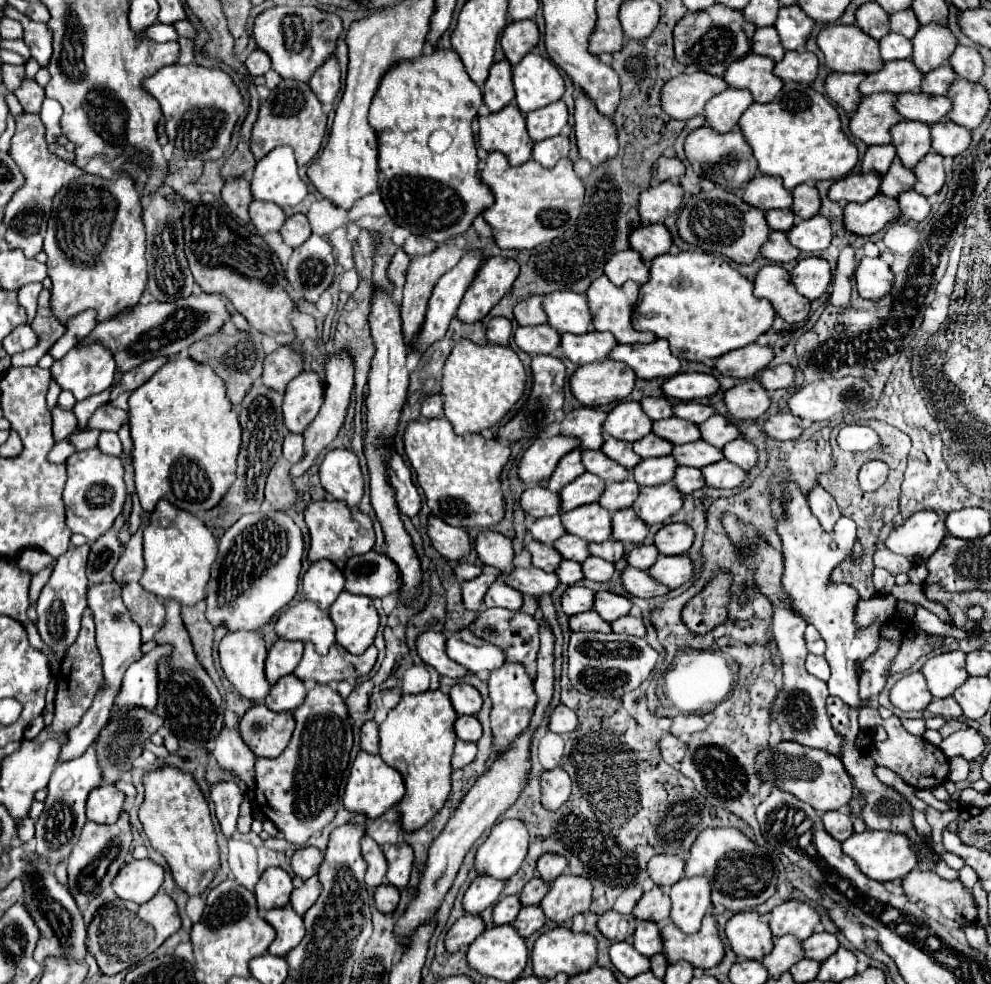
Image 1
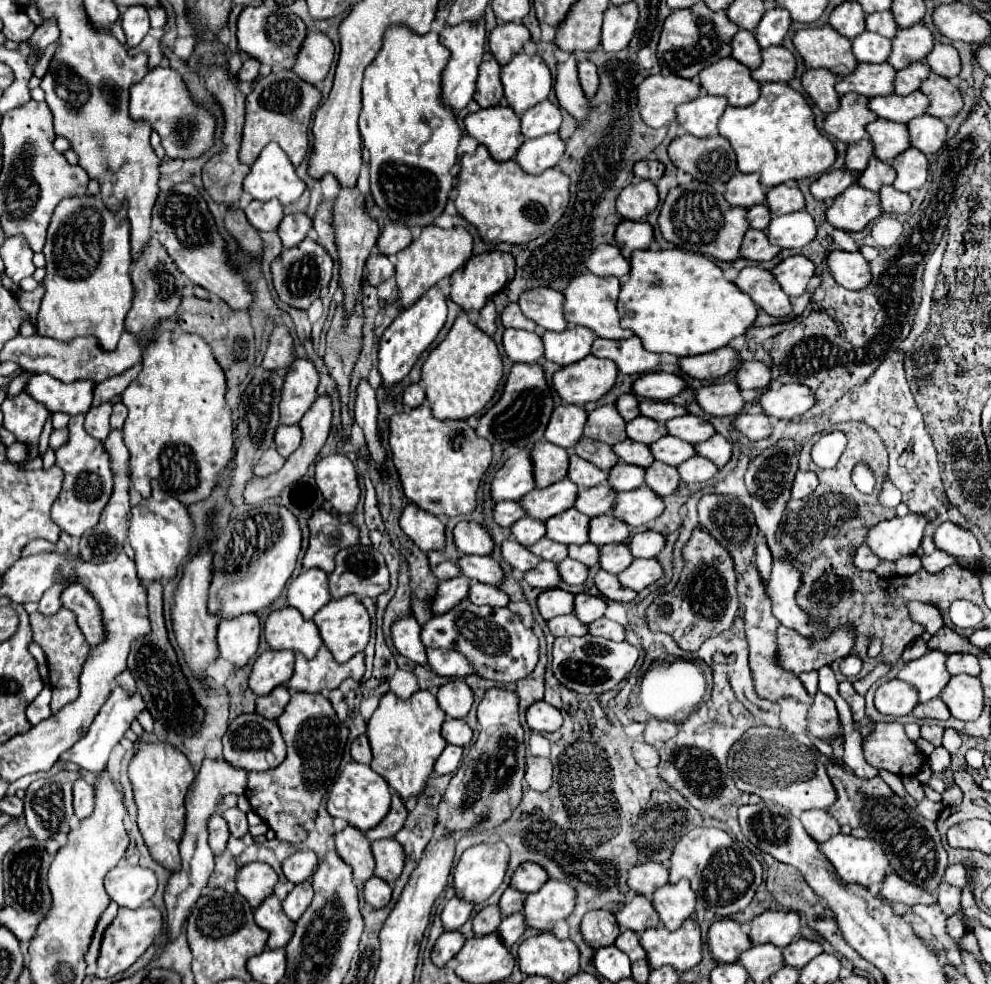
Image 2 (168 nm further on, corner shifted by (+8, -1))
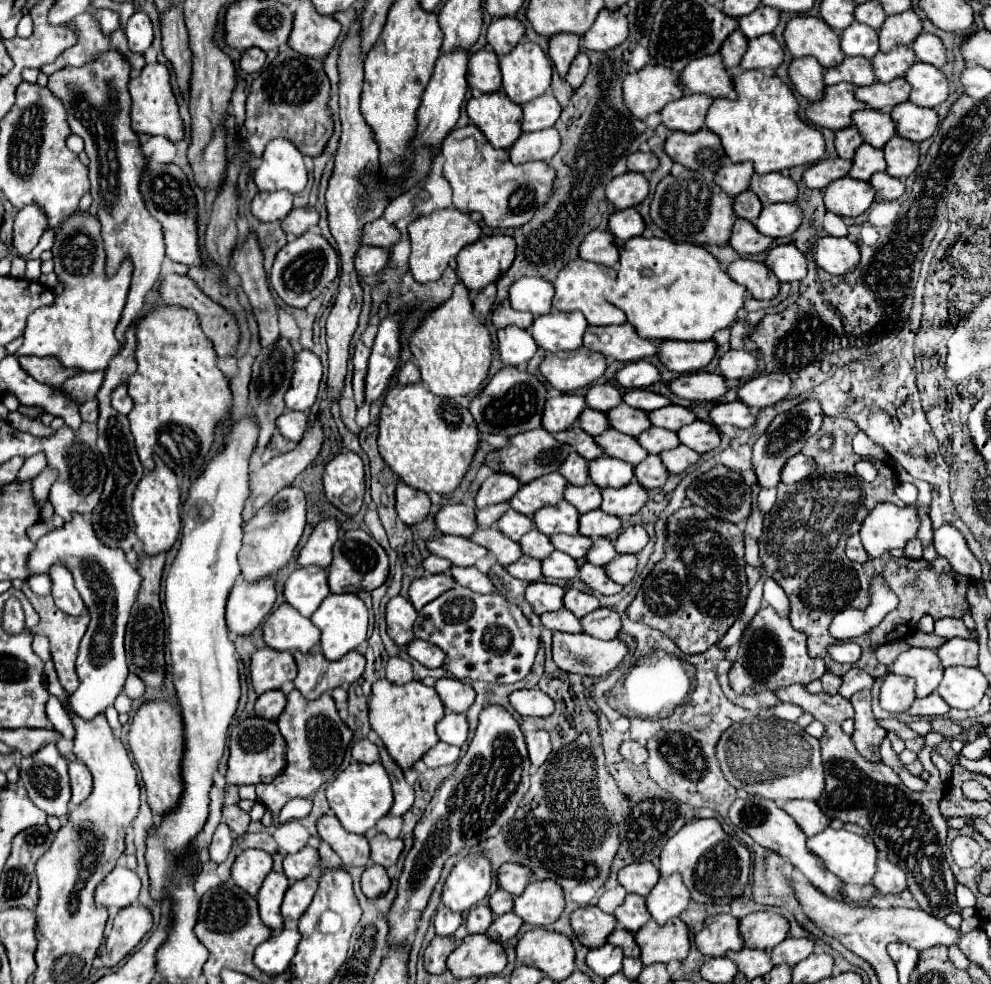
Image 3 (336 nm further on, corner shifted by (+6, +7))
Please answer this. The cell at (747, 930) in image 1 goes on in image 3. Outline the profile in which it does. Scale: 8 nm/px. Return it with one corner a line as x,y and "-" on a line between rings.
712,915
704,919
702,929
694,933
694,943
704,957
724,957
730,951
740,951
738,919
732,915

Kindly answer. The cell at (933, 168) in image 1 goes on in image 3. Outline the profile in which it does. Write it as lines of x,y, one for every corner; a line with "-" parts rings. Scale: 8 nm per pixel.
892,137
882,151
886,153
886,171
896,179
908,177
918,167
918,145
908,139

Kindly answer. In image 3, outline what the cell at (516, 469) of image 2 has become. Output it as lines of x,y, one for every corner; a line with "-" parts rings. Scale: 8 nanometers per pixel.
492,473
480,487
476,495
476,509
494,505
494,503
508,503
512,495
520,489
520,481
508,473

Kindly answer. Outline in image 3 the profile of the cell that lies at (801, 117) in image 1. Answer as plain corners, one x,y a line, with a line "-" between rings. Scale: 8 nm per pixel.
758,69
736,71
732,75
732,85
734,85
738,97
734,101
716,99
714,105
706,113
706,127
720,137
722,147
732,163
750,161
754,165
756,173
772,173
772,171
782,171
782,169
790,169
796,165
812,165
822,159
824,149
826,149
822,133
798,117
798,111
796,111
798,101
794,97
794,93
776,75
772,75
768,71
758,71

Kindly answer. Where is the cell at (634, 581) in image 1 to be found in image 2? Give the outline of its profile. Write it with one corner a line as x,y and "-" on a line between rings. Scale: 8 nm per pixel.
598,571
596,577
594,577
594,583
596,587
600,589
600,593
610,599
610,601
620,601
620,603
632,603
636,599
636,591
632,589
626,589
624,585
620,585
618,577
612,575
612,573
606,573
606,571

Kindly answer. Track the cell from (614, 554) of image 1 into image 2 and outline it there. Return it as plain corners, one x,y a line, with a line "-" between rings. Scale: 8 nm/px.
584,543
584,545
568,545
568,557
570,559
576,559
588,567
596,565
598,563
598,553
600,553
600,547
594,545
594,543

